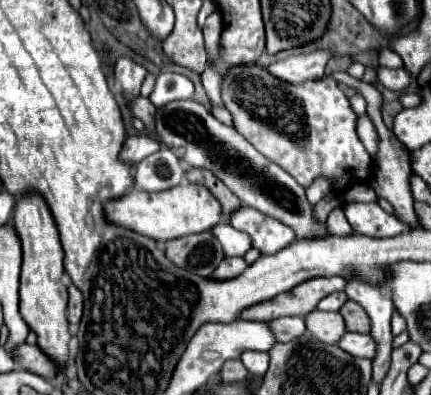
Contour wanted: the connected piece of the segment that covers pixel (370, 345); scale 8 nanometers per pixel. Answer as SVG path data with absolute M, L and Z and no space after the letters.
M346 331L342 335L342 339L338 341L338 347L344 349L346 353L350 353L352 357L366 357L366 359L372 359L374 351L376 351L376 343L370 335L350 333L350 331Z

